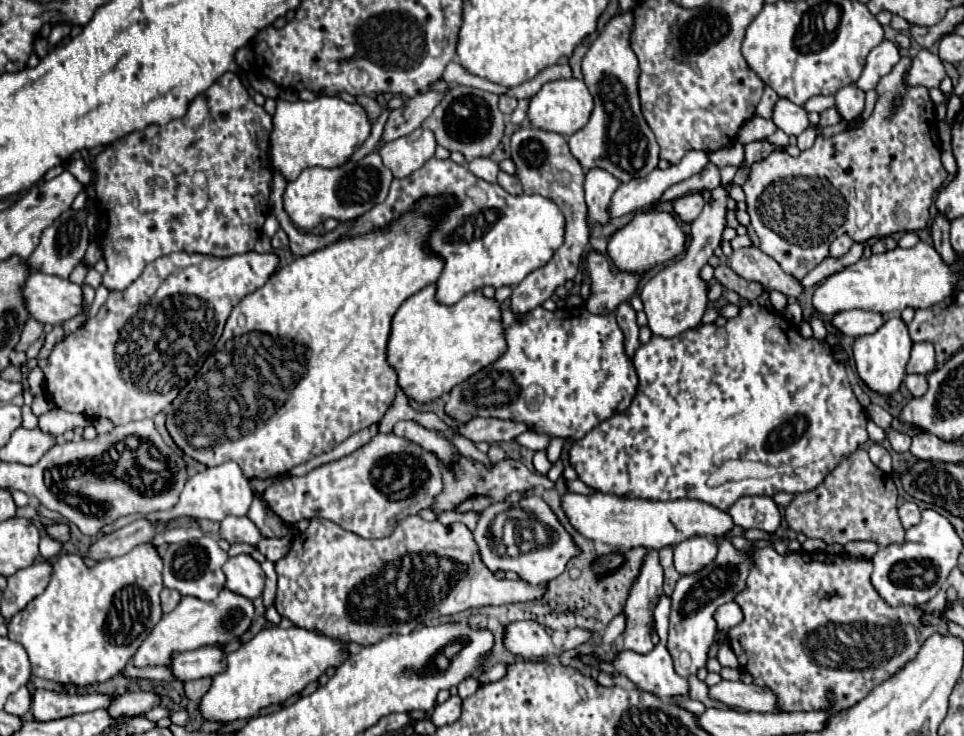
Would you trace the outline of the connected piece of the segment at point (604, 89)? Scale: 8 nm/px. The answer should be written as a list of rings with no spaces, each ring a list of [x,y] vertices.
[[[633,9],[613,15],[599,37],[589,45],[581,69],[583,81],[589,87],[595,105],[585,129],[579,129],[569,137],[571,153],[579,159],[583,169],[601,167],[621,183],[629,183],[635,177],[645,177],[659,163],[659,145],[639,107],[639,61],[631,49],[631,31]]]

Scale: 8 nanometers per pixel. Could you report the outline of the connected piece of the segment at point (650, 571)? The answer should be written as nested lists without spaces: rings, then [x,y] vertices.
[[[649,551],[645,557],[645,565],[641,569],[641,575],[635,581],[635,585],[631,587],[631,593],[625,603],[625,611],[623,611],[623,615],[625,615],[625,631],[623,631],[625,649],[637,651],[637,653],[649,653],[653,649],[653,643],[651,643],[651,635],[655,633],[653,609],[657,607],[661,595],[663,595],[663,569],[661,569],[657,551]]]

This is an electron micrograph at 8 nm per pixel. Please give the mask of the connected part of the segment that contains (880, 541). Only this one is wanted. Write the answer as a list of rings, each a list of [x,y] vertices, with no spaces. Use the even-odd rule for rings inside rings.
[[[857,449],[841,461],[813,491],[795,495],[785,509],[785,519],[793,531],[805,533],[811,539],[823,539],[829,545],[863,539],[885,547],[905,539],[905,529],[897,515],[897,487],[893,477],[875,467],[865,449]]]

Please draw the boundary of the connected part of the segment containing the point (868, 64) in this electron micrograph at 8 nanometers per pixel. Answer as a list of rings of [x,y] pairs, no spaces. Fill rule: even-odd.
[[[885,39],[881,45],[877,45],[875,49],[869,51],[869,57],[865,61],[865,67],[863,67],[863,73],[861,73],[861,77],[853,85],[857,85],[863,91],[875,89],[879,79],[885,77],[899,59],[901,57],[899,57],[897,45],[893,41]]]

